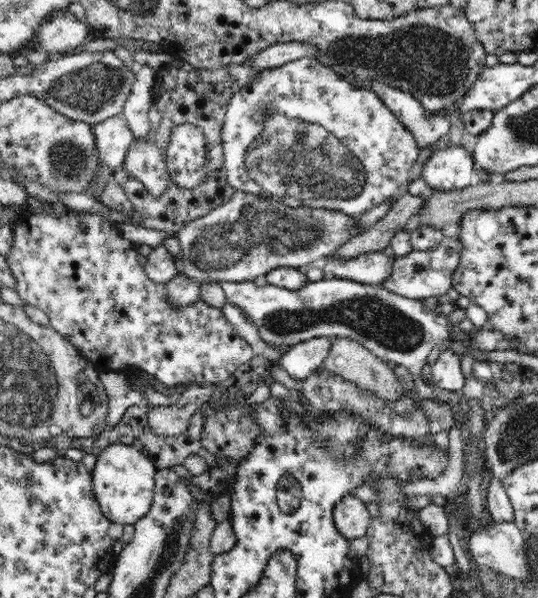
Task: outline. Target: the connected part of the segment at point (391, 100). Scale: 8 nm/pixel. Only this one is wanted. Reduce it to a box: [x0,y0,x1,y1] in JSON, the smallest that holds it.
[371,84,452,151]

